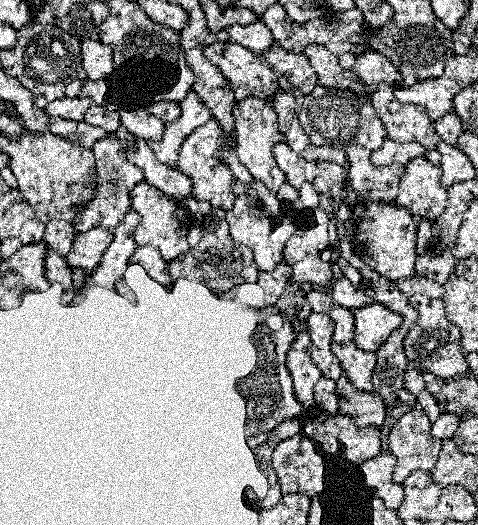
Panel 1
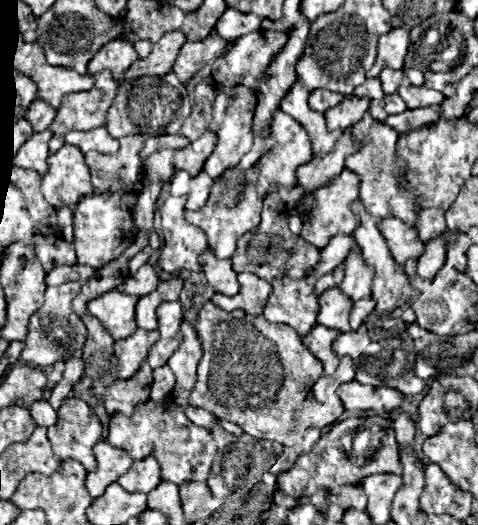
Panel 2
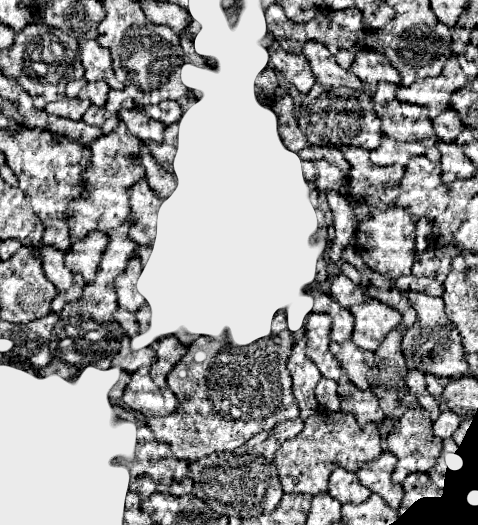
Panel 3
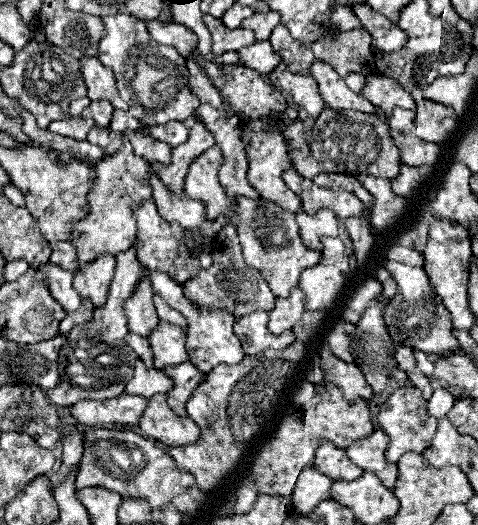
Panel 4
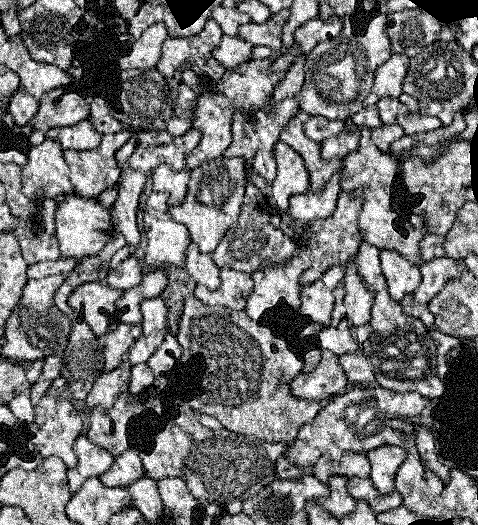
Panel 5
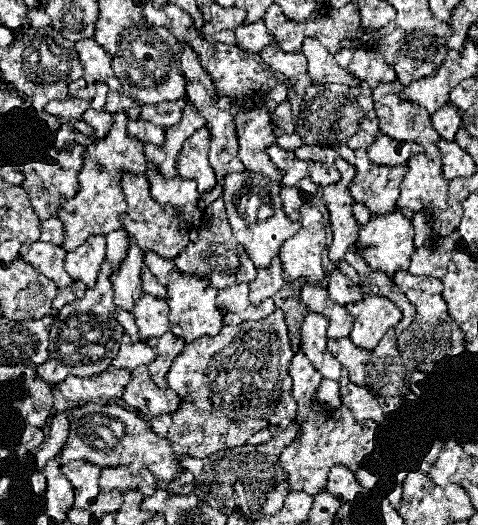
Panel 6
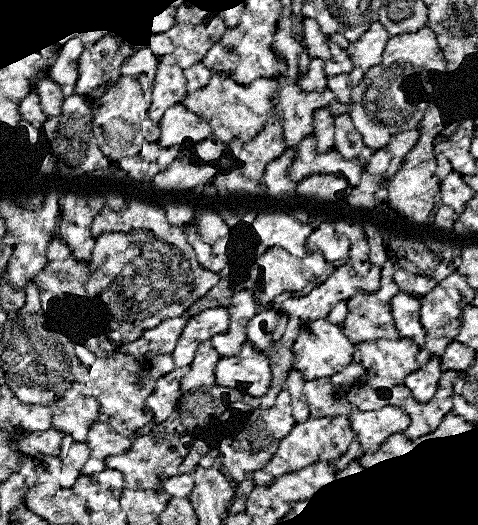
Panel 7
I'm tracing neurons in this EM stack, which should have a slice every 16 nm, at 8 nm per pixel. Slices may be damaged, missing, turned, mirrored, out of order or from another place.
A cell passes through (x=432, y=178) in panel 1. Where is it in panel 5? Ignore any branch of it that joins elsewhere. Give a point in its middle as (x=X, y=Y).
(x=45, y=176)

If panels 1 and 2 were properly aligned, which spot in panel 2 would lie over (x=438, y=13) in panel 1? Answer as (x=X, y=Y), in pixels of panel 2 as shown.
(x=50, y=1)

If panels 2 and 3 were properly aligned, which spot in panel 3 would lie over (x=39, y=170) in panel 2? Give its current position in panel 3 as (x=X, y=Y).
(x=449, y=182)

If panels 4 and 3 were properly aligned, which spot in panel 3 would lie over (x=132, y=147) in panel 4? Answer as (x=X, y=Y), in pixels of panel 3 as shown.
(x=126, y=127)

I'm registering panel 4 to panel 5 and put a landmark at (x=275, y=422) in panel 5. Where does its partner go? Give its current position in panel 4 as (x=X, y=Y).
(x=217, y=468)

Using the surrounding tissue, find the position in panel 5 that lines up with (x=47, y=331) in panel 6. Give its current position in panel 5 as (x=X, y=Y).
(x=438, y=346)

